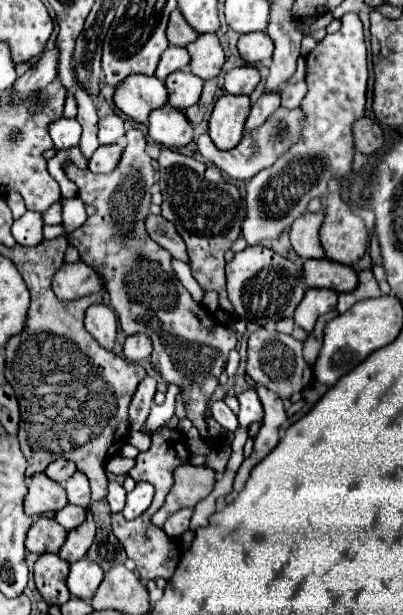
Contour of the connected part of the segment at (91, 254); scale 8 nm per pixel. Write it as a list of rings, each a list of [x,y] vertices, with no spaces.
[[[130,128],[128,132],[128,146],[122,152],[122,158],[114,172],[110,174],[84,174],[82,170],[74,170],[70,176],[72,182],[78,184],[78,196],[86,206],[94,206],[96,214],[90,216],[78,230],[68,234],[68,244],[74,246],[80,252],[80,260],[94,268],[102,278],[104,286],[112,298],[112,308],[118,314],[120,326],[126,334],[136,334],[144,332],[150,336],[154,344],[154,352],[150,356],[152,366],[160,372],[160,376],[168,384],[178,384],[182,388],[182,396],[186,402],[188,418],[192,420],[202,434],[204,440],[216,442],[220,436],[220,426],[218,430],[209,430],[207,426],[206,400],[212,394],[212,390],[218,386],[218,378],[224,372],[228,352],[236,346],[236,332],[226,326],[210,320],[206,308],[196,304],[188,290],[180,284],[172,270],[172,256],[168,250],[164,250],[160,244],[156,244],[150,234],[146,232],[146,218],[150,214],[150,188],[154,184],[154,168],[152,168],[152,158],[146,154],[146,138],[140,130]]]

